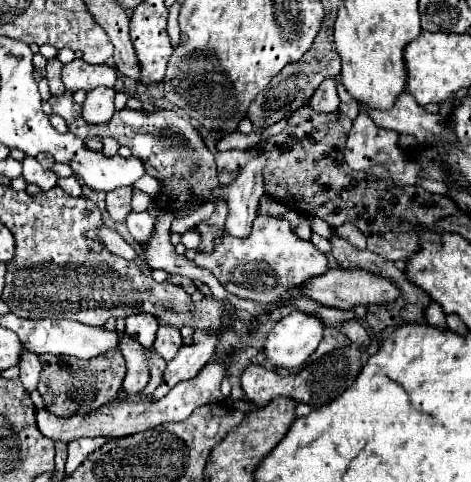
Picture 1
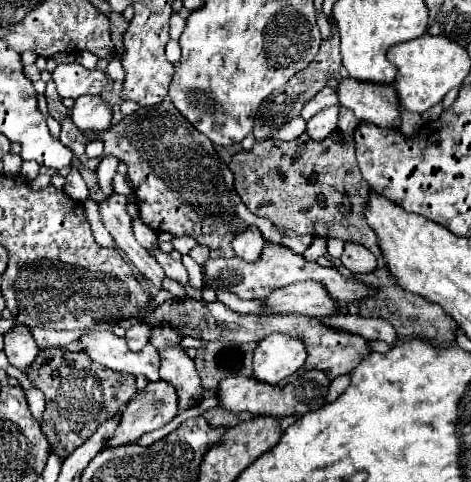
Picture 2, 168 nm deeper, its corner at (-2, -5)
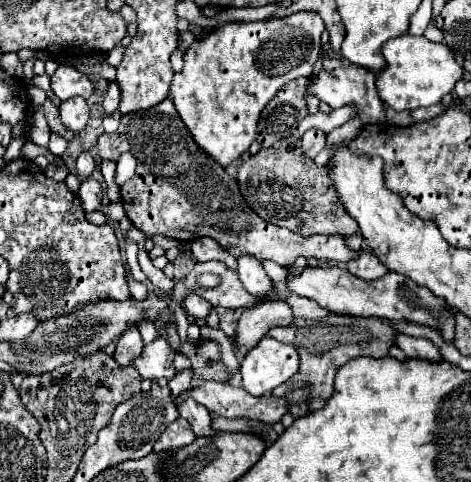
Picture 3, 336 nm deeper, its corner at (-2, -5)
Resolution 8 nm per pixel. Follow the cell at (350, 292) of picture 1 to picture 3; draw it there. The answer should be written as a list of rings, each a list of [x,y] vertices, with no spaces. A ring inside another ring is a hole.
[[[281,300],[259,302],[251,308],[245,308],[237,320],[233,344],[239,352],[249,352],[257,342],[275,326],[289,326],[293,322],[291,308]]]

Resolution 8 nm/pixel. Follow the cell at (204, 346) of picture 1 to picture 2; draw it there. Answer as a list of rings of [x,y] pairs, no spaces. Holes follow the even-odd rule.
[[[151,382],[143,392],[139,392],[123,410],[119,428],[107,446],[133,444],[145,432],[157,430],[179,412],[179,398],[169,382]]]

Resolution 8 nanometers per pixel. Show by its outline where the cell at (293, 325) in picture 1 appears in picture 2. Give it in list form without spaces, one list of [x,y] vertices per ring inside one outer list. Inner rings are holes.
[[[271,334],[263,338],[253,356],[255,378],[267,384],[279,384],[283,378],[297,372],[307,358],[301,338],[289,334]]]

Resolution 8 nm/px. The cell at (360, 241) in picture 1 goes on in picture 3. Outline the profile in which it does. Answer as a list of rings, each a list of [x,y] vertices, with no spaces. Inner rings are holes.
[[[363,250],[363,254],[359,258],[351,260],[347,264],[347,270],[361,280],[377,280],[383,274],[387,274],[387,268],[383,268],[379,258],[375,258],[375,254],[371,250]]]

